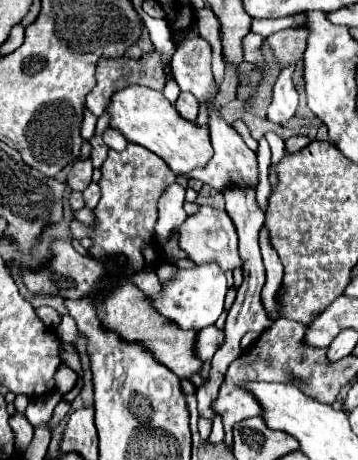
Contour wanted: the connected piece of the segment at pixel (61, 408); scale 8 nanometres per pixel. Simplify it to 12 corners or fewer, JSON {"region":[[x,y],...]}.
{"region":[[65,400],[54,409],[48,428],[54,429],[70,410],[71,403]]}

